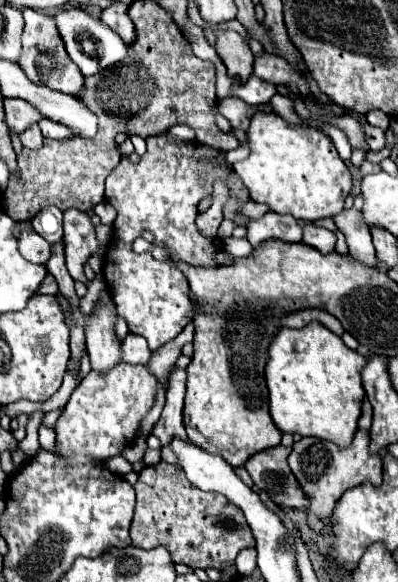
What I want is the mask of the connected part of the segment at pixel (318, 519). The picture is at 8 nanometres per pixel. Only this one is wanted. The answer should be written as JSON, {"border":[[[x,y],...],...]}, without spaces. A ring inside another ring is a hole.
{"border":[[[358,430],[352,444],[346,448],[336,446],[328,440],[318,438],[302,438],[294,444],[292,454],[288,456],[288,464],[298,478],[302,490],[310,496],[310,508],[308,508],[308,524],[314,532],[328,532],[330,530],[330,516],[334,512],[334,506],[338,498],[354,486],[360,486],[364,482],[370,482],[372,486],[382,484],[382,458],[378,454],[370,454],[370,432]]]}

